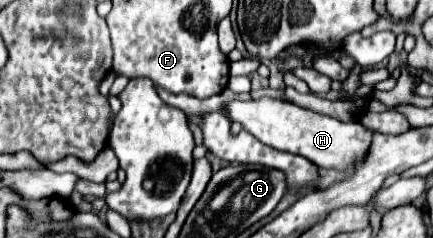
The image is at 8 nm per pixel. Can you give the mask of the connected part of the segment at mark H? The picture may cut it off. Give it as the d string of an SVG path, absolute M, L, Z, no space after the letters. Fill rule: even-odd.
M259 98L249 102L231 100L225 106L225 110L231 122L239 122L243 130L253 134L263 144L277 148L281 152L299 154L323 168L341 168L341 170L351 168L355 166L357 160L365 156L371 144L371 130L367 130L361 122L341 122L337 118L317 114L287 100L277 100L277 98Z

